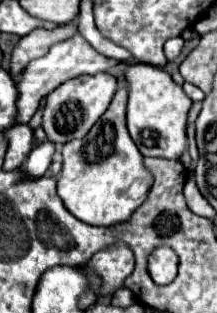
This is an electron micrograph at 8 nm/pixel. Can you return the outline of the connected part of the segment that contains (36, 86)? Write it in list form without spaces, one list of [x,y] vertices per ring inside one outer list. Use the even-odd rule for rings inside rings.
[[[73,35],[71,39],[65,39],[57,45],[53,45],[49,49],[49,53],[45,57],[39,57],[35,61],[31,61],[25,71],[23,71],[23,79],[17,83],[19,87],[19,99],[17,99],[17,107],[19,107],[19,123],[29,123],[29,119],[33,117],[33,113],[39,107],[39,99],[43,99],[45,95],[49,95],[57,85],[61,85],[67,79],[73,79],[77,75],[95,75],[101,71],[107,71],[109,67],[117,65],[117,59],[109,59],[105,55],[101,55],[97,49],[91,47],[91,43],[83,37],[83,35]]]

